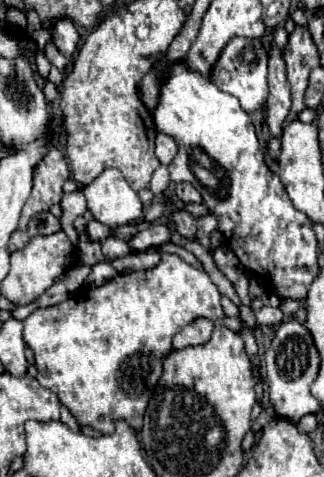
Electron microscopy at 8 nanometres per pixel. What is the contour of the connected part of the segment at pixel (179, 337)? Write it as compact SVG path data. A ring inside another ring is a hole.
M194 320L188 328L184 328L184 332L178 332L174 336L174 350L206 344L212 336L212 330L214 330L212 320Z

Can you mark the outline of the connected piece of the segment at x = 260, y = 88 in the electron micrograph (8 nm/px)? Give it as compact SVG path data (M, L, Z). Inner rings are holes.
M232 38L222 50L220 60L212 72L212 82L226 94L232 94L240 100L240 106L246 112L256 112L264 108L268 98L266 82L266 48L258 38Z

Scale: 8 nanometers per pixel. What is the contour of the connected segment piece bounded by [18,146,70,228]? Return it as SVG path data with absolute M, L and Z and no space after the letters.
M50 148L44 160L36 166L36 176L34 176L34 188L32 196L24 204L20 224L18 228L26 228L28 220L42 212L48 210L52 204L58 204L62 198L62 184L70 178L68 172L68 162L64 154L58 148Z

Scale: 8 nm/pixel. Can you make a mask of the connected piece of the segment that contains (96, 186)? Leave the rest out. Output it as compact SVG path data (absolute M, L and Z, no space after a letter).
M116 168L104 170L92 184L84 188L88 210L106 226L122 226L144 216L138 194L128 186L122 172Z

